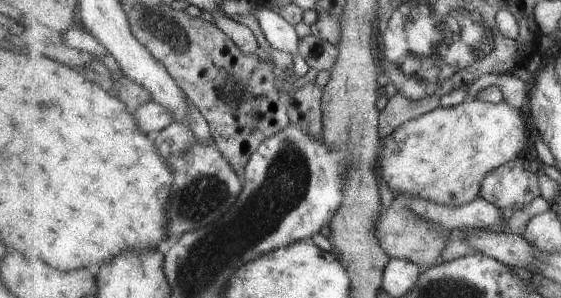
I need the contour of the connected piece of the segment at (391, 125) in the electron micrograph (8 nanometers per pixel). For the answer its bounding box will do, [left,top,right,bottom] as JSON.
[380,92,440,139]

